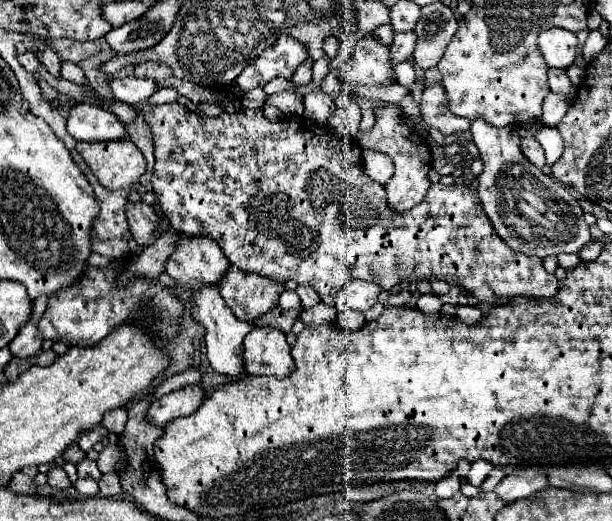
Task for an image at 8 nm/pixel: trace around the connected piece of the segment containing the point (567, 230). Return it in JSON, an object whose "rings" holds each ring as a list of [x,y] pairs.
{"rings":[[[484,119],[472,121],[470,127],[472,141],[480,151],[480,157],[484,161],[484,171],[478,175],[478,195],[482,201],[482,207],[494,227],[494,231],[502,237],[502,241],[518,253],[524,253],[528,257],[544,259],[548,255],[560,255],[560,253],[576,253],[586,243],[590,243],[590,227],[584,221],[584,213],[580,203],[570,195],[566,187],[556,183],[552,177],[544,175],[538,167],[530,165],[528,159],[524,159],[520,147],[518,147],[518,131],[512,127],[490,127]]]}

